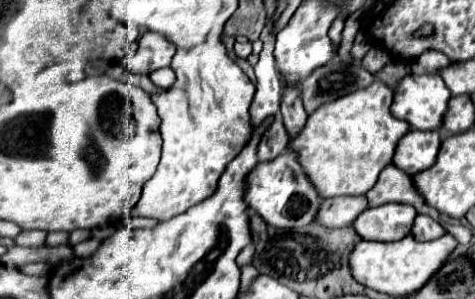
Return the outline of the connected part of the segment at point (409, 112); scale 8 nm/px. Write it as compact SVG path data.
M406 75L394 87L392 115L398 117L398 119L408 121L410 127L414 127L414 129L422 129L422 131L440 129L442 115L446 113L448 99L450 99L450 91L442 83L442 77L440 75Z

